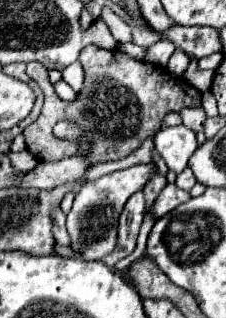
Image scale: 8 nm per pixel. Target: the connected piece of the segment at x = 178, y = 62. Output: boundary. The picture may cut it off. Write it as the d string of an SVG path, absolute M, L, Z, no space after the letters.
M175 49L175 53L171 55L171 59L167 63L167 69L169 71L175 71L175 75L181 75L185 71L185 67L187 67L187 61L189 61L189 57L183 51Z

